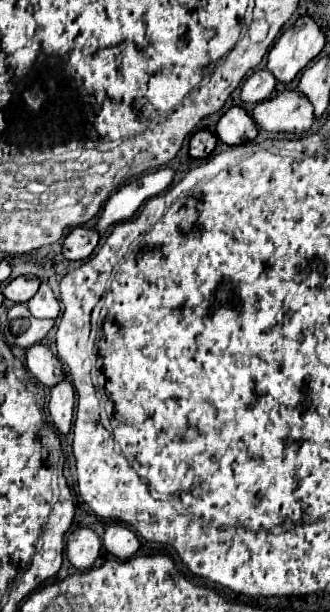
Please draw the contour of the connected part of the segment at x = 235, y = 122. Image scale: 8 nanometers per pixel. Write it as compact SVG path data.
M230 107L216 125L216 135L226 145L244 145L254 141L258 135L256 125L252 125L252 115L244 107Z

